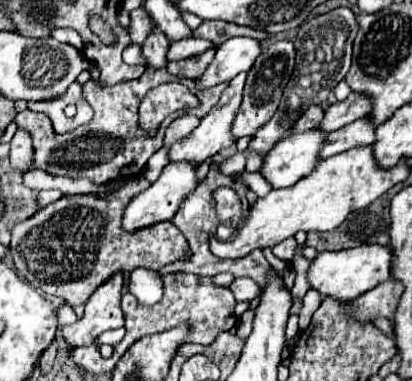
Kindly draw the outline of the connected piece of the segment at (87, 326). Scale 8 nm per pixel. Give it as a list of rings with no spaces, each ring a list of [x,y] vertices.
[[[117,272],[117,276],[111,276],[111,280],[93,292],[85,304],[83,318],[61,330],[71,346],[93,346],[99,334],[123,326],[123,314],[119,308],[121,286],[123,274]]]

